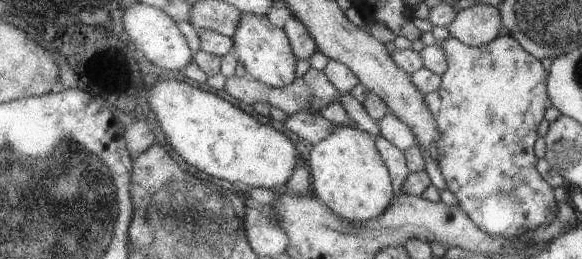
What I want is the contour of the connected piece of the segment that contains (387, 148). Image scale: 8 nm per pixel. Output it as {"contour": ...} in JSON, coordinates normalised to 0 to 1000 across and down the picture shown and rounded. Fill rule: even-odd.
{"contour":[[[653,525],[644,533],[644,571],[653,595],[663,656],[667,656],[675,757],[687,757],[691,749],[691,703],[704,672],[704,656],[698,645],[692,587]]]}

